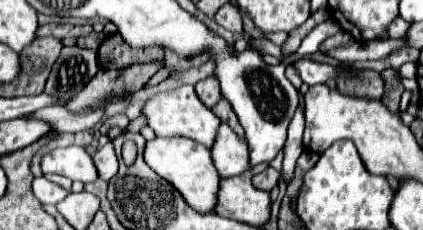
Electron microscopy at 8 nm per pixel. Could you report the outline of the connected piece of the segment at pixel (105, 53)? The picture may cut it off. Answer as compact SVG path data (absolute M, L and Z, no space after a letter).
M114 34L106 36L106 40L98 48L98 58L102 68L122 68L122 66L132 66L134 62L164 60L164 50L162 46L132 48L120 38L120 34Z

